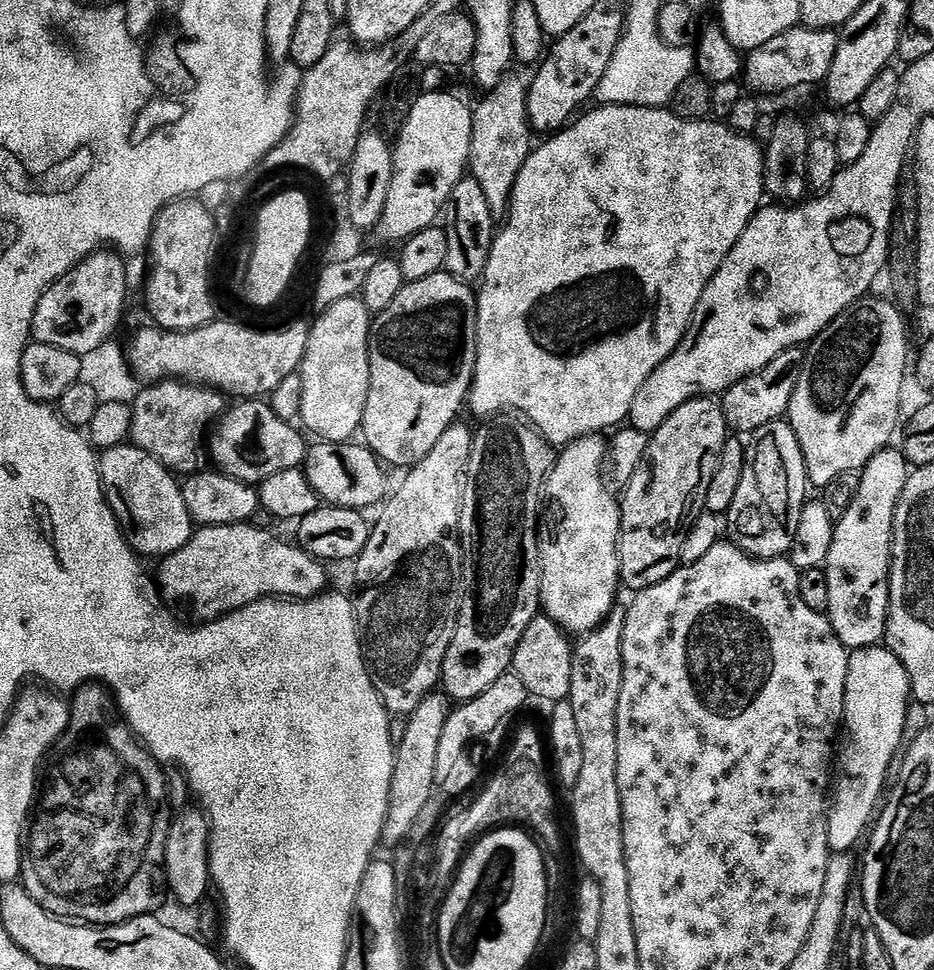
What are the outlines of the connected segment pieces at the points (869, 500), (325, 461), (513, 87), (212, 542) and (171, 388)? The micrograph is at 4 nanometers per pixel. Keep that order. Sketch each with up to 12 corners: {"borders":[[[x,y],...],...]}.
{"borders":[[[896,446],[860,472],[826,571],[849,650],[888,630],[892,527],[910,465]],[[316,442],[302,471],[325,505],[368,510],[389,491],[360,442]],[[509,74],[472,114],[468,168],[507,217],[534,151],[527,79]],[[252,522],[197,527],[159,564],[201,625],[310,600],[321,561]],[[153,384],[134,400],[131,443],[190,467],[225,411],[217,389]]]}

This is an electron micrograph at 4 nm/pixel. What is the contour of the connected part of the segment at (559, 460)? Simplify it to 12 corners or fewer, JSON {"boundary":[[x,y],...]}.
{"boundary":[[605,437],[555,457],[544,483],[540,604],[596,631],[620,578],[620,504]]}

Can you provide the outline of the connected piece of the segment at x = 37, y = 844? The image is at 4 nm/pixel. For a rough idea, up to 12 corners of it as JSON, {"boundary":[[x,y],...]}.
{"boundary":[[75,689],[22,886],[93,926],[166,896],[161,765]]}

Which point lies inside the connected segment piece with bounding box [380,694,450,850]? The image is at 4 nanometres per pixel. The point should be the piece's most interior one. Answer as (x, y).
(413, 783)

